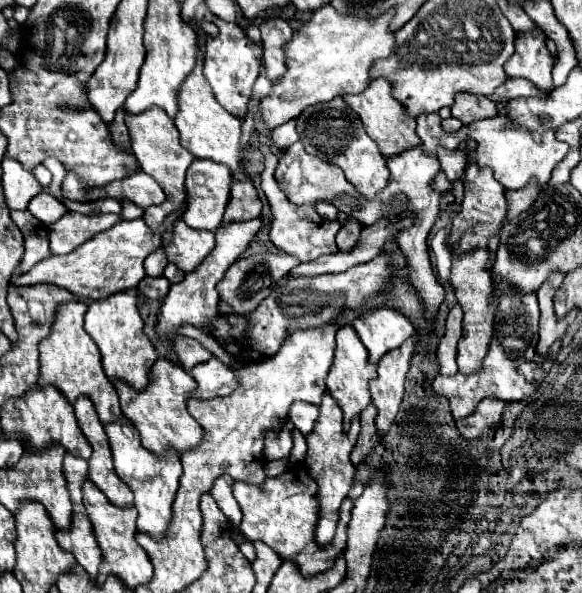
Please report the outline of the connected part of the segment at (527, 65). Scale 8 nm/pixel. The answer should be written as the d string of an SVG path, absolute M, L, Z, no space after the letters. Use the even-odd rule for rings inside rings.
M516 33L516 51L506 61L504 71L508 77L530 79L538 89L552 91L552 67L554 59L546 49L546 33Z

